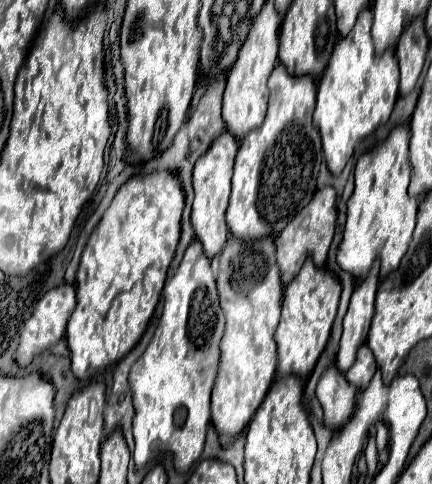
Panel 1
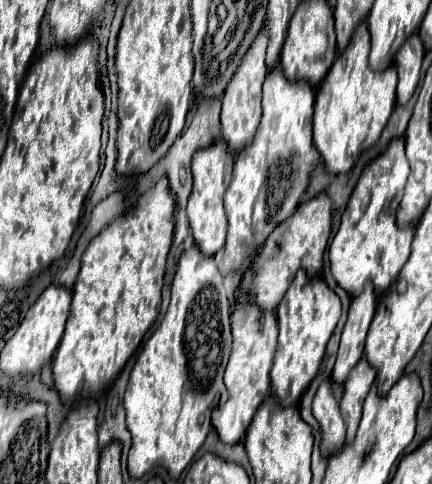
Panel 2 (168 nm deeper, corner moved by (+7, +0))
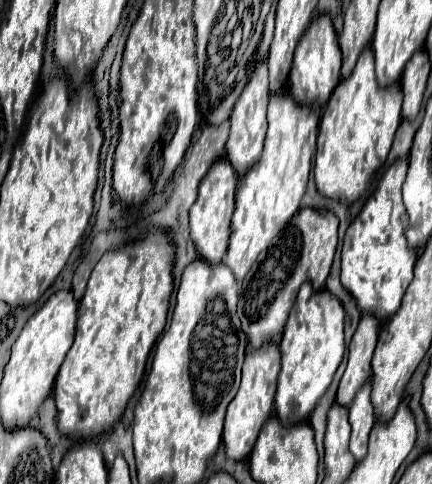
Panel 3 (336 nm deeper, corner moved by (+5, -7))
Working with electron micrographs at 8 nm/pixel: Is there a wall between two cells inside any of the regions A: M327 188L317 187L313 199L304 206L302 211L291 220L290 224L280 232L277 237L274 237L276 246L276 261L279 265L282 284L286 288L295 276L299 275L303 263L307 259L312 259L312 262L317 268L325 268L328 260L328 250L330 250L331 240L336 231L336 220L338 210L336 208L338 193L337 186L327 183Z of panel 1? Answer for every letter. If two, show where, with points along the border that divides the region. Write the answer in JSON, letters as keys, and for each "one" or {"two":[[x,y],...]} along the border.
{"A":"one"}

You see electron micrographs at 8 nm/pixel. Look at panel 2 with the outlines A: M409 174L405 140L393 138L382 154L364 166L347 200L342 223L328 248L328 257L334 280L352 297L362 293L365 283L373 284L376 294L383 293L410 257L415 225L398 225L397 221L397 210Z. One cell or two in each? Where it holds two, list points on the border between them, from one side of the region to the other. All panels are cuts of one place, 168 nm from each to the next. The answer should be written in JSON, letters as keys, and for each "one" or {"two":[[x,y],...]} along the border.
{"A":"one"}

